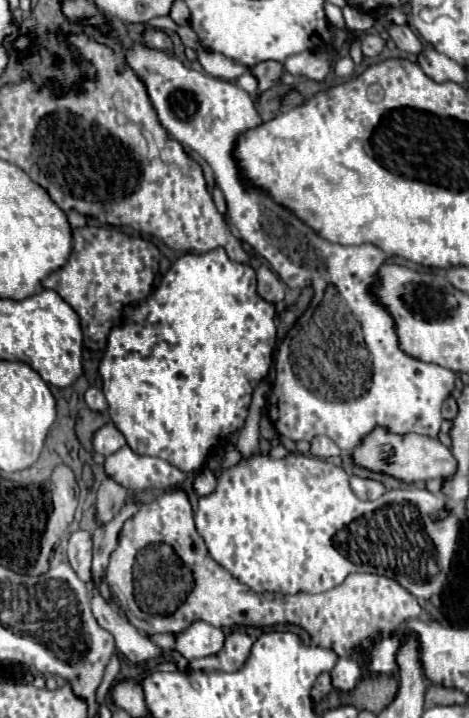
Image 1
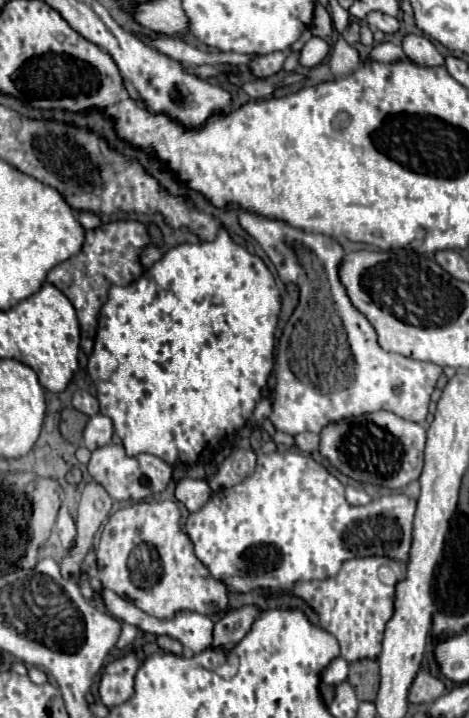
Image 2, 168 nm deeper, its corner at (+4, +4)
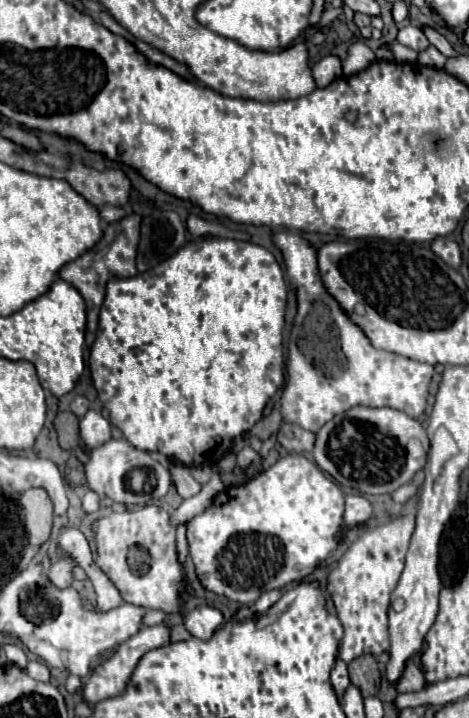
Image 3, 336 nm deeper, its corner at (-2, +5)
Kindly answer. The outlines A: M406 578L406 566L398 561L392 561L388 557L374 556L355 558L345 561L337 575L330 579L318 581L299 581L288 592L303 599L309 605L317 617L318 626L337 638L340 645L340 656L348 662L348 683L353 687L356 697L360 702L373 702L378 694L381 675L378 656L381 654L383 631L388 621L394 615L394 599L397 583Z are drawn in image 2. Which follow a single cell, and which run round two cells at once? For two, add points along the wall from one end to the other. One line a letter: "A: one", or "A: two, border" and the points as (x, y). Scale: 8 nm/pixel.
A: two, border (377, 660), (360, 658), (352, 660), (348, 664)

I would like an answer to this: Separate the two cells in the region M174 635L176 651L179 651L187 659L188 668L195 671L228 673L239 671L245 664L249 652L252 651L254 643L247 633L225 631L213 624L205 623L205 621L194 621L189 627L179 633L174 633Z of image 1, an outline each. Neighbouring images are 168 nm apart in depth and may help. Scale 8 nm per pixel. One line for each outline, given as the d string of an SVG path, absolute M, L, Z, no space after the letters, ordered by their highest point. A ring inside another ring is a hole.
M194 621L175 635L175 648L187 661L214 655L223 648L227 631L205 621Z
M227 631L223 648L218 653L208 655L208 657L191 659L191 661L188 661L188 668L206 672L223 671L231 673L239 671L245 664L249 652L252 651L253 643L247 633Z

